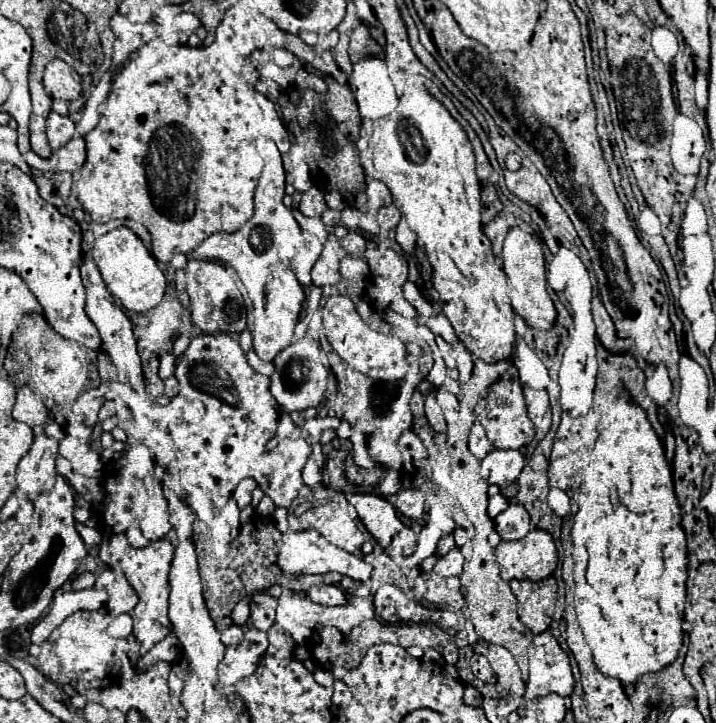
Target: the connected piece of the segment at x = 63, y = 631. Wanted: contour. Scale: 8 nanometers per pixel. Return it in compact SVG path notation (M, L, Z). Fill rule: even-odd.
M102 609L98 611L76 611L50 635L52 647L60 659L62 669L70 677L84 679L90 687L106 689L120 683L120 659L114 653L116 639L108 635L110 615Z

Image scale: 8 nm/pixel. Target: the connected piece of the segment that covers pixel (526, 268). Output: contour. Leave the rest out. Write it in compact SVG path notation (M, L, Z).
M512 229L506 239L504 239L504 249L502 249L502 269L508 277L510 285L510 299L512 299L512 309L532 327L536 329L550 329L554 319L556 319L556 309L552 305L552 299L546 284L546 270L544 251L540 243L526 231L522 229Z

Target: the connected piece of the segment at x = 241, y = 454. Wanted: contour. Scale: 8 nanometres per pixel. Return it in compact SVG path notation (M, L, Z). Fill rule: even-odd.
M202 333L194 337L188 349L176 357L174 377L178 379L180 391L163 405L156 403L160 397L150 397L144 389L144 395L136 397L136 409L144 421L132 421L140 437L139 443L155 443L155 449L151 447L150 452L160 483L164 473L172 473L180 485L175 463L179 464L183 487L184 471L190 471L186 479L205 489L203 507L209 508L209 512L218 510L220 513L228 499L234 499L236 485L244 477L251 477L276 507L289 508L304 487L302 470L312 446L300 437L282 439L272 451L266 449L266 443L276 433L280 414L276 400L268 391L268 377L248 365L238 339L222 333ZM168 450L174 457L172 465L162 467L156 463L156 457Z

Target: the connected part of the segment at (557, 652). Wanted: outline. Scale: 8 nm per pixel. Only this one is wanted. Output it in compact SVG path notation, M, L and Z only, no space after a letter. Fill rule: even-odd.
M538 633L534 637L534 643L528 649L528 665L530 679L526 683L526 701L548 693L558 693L560 697L572 695L575 679L568 655L550 633Z

